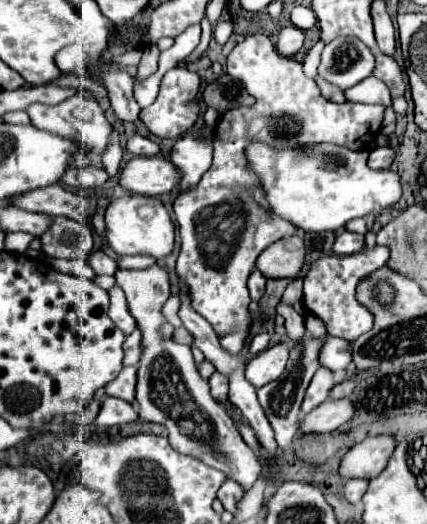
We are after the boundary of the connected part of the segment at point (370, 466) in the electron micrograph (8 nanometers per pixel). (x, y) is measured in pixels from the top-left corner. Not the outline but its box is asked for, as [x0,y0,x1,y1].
[340,434,398,480]

